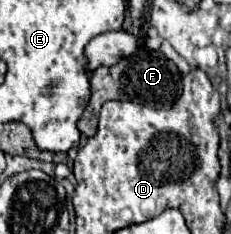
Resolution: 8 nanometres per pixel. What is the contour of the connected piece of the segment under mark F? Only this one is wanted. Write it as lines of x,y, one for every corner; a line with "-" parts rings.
138,49
134,55
124,57
110,69
108,67
96,69
90,77
92,95
78,121
78,131
84,133
86,137
92,137
96,133
98,111
104,101
120,99
120,101
136,101
136,103
156,107
156,109
170,109
174,105
174,101
178,99
178,95
182,93
180,79
182,79
182,75
176,71
172,61
168,61
160,51
146,51
146,49

